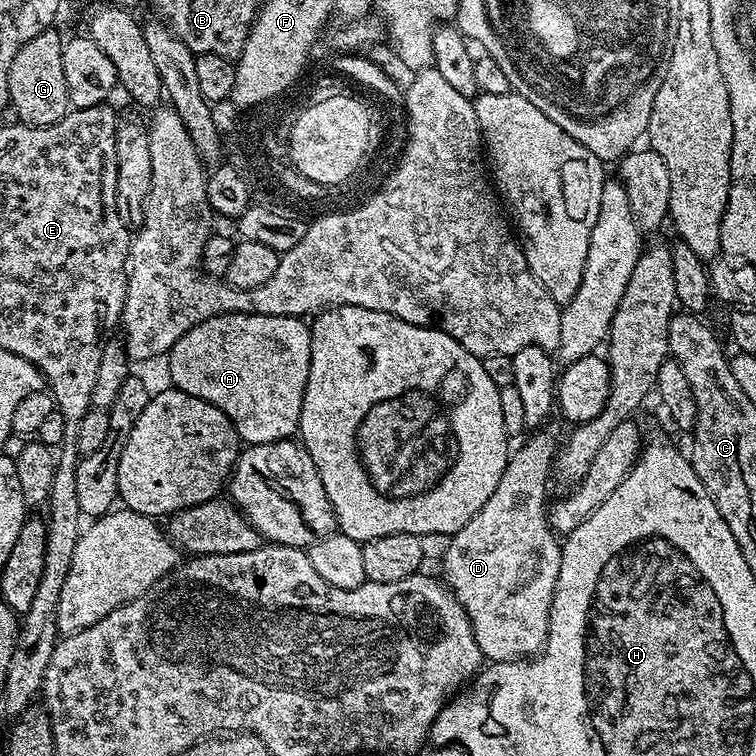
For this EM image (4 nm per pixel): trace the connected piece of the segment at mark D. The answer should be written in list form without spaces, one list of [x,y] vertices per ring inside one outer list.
[[[536,430],[531,433],[532,436],[528,441],[525,442],[524,445],[521,446],[520,449],[513,451],[508,458],[508,465],[506,466],[506,470],[502,474],[502,478],[498,482],[498,490],[494,490],[494,494],[490,494],[490,498],[486,502],[486,506],[482,506],[482,510],[478,510],[478,514],[474,514],[474,518],[470,518],[470,522],[466,522],[466,526],[462,526],[462,530],[458,530],[457,532],[453,532],[451,535],[452,541],[450,542],[450,550],[446,550],[446,554],[444,555],[442,561],[442,567],[444,567],[444,573],[442,573],[442,579],[445,584],[447,584],[449,590],[451,590],[455,596],[456,600],[459,602],[462,607],[464,607],[464,613],[468,616],[468,621],[470,622],[470,626],[472,627],[472,633],[474,634],[474,638],[478,642],[478,646],[480,647],[480,655],[483,657],[485,661],[488,662],[499,662],[501,660],[519,660],[521,658],[531,658],[543,649],[544,643],[546,642],[546,638],[548,637],[548,623],[550,622],[550,606],[552,605],[552,599],[554,598],[554,586],[558,582],[558,570],[562,566],[562,558],[560,557],[560,549],[562,547],[561,541],[558,539],[557,533],[554,531],[551,524],[548,522],[548,508],[546,505],[549,503],[550,495],[548,496],[548,480],[550,484],[550,477],[554,472],[554,461],[556,459],[556,453],[558,451],[558,440],[555,440],[554,437],[551,436],[550,433],[544,432],[545,430]]]

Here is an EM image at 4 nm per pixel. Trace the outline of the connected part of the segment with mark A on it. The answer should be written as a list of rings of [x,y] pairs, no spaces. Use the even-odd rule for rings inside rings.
[[[227,312],[221,316],[210,318],[206,322],[202,322],[198,326],[194,326],[186,334],[182,334],[182,338],[178,338],[176,347],[167,353],[168,360],[168,376],[171,387],[182,390],[186,394],[190,394],[194,398],[202,398],[206,402],[210,402],[214,406],[218,406],[218,410],[222,410],[222,414],[226,414],[226,418],[232,420],[234,430],[240,435],[241,441],[245,445],[254,444],[273,444],[276,440],[287,440],[297,435],[300,426],[300,411],[302,410],[302,398],[306,390],[306,382],[310,374],[310,354],[312,353],[312,330],[311,327],[299,316],[263,316],[262,314],[254,314],[253,312]]]

